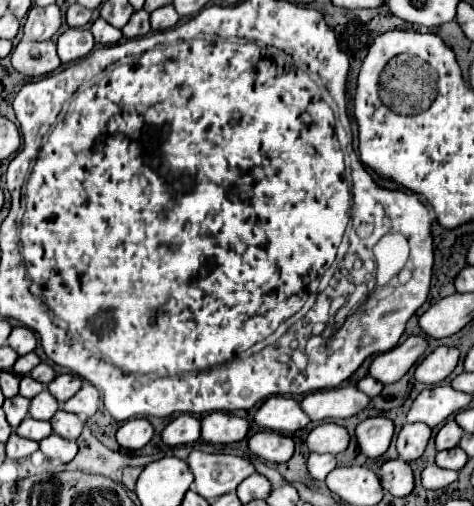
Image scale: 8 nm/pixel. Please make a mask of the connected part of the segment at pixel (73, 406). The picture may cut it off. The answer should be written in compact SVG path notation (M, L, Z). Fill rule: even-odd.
M83 381L83 387L75 397L63 403L63 409L67 413L75 413L87 419L97 413L97 407L99 407L99 389L87 381Z

